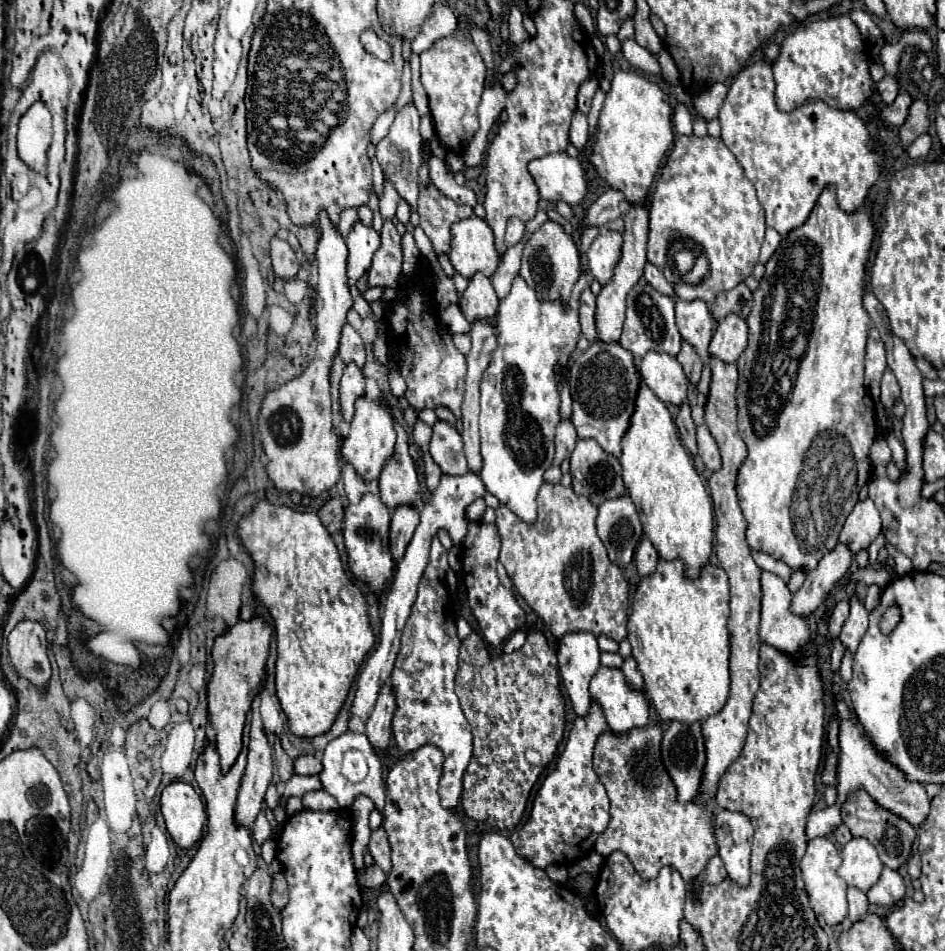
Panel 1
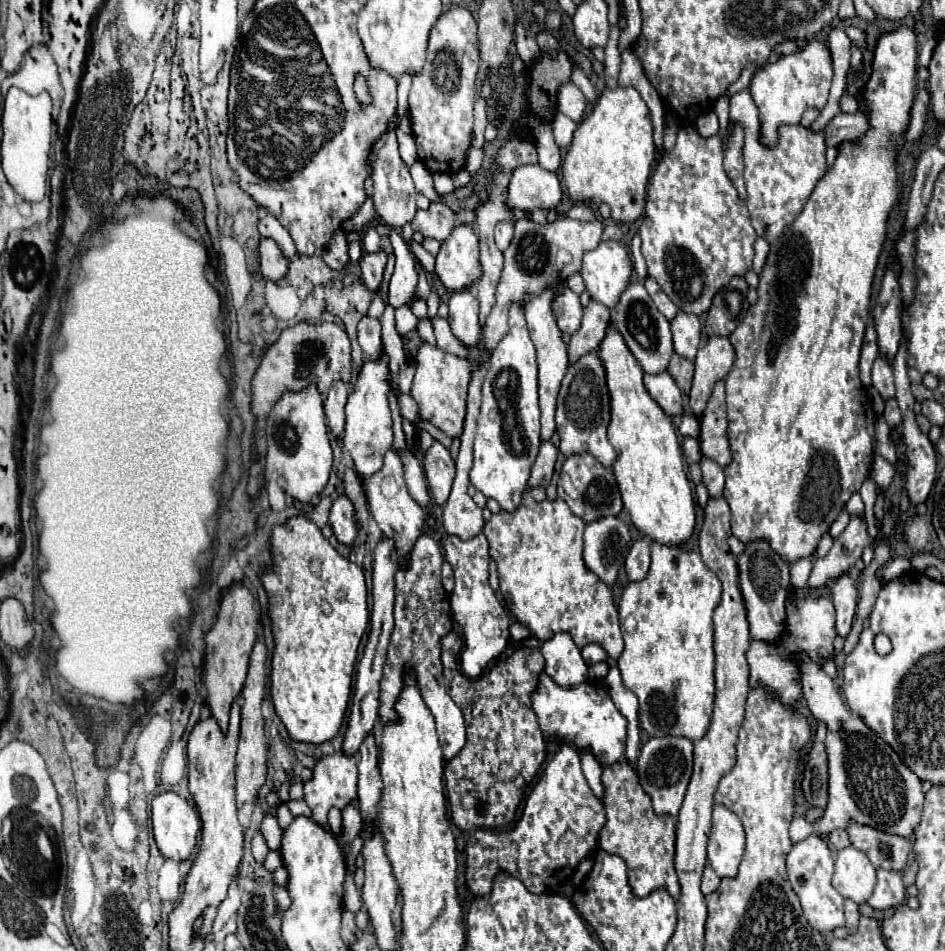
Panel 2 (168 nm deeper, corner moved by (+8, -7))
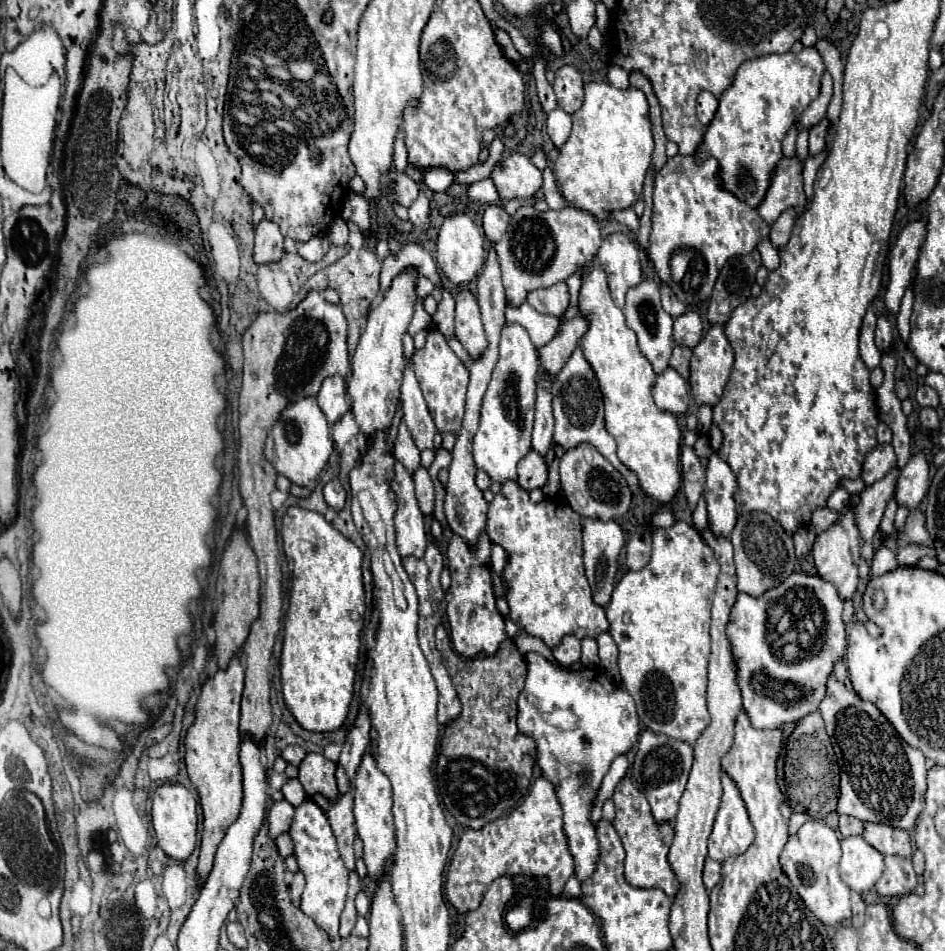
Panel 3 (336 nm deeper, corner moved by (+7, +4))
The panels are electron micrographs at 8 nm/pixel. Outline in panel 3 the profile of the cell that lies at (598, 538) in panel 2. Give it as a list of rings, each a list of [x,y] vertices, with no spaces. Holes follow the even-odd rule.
[[[584,519],[582,537],[584,537],[584,569],[586,569],[586,579],[590,583],[590,589],[592,589],[592,599],[596,605],[606,607],[610,603],[610,593],[616,581],[616,569],[618,569],[616,559],[624,545],[624,531],[616,521]]]

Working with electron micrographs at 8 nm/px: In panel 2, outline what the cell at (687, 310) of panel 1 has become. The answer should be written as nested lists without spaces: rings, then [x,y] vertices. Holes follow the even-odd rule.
[[[677,312],[677,316],[671,320],[671,332],[673,332],[673,344],[675,352],[687,360],[693,360],[701,342],[701,320],[697,314]]]

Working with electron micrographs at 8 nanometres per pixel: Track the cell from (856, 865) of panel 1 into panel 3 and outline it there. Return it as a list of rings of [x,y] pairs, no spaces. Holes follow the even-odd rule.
[[[852,835],[842,839],[842,861],[840,877],[842,881],[858,893],[872,889],[882,877],[884,855],[864,841],[862,835]]]

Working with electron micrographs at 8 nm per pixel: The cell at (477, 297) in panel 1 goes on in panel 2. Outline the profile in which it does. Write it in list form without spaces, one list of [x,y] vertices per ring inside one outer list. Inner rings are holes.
[[[473,290],[455,292],[449,300],[449,324],[453,334],[467,346],[473,348],[479,340],[479,304]]]

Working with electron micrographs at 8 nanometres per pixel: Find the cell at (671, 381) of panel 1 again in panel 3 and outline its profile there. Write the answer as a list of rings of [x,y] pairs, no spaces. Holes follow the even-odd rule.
[[[668,367],[664,373],[660,373],[656,377],[654,401],[656,401],[658,409],[668,411],[672,415],[686,413],[688,401],[690,401],[688,383],[672,367]]]

